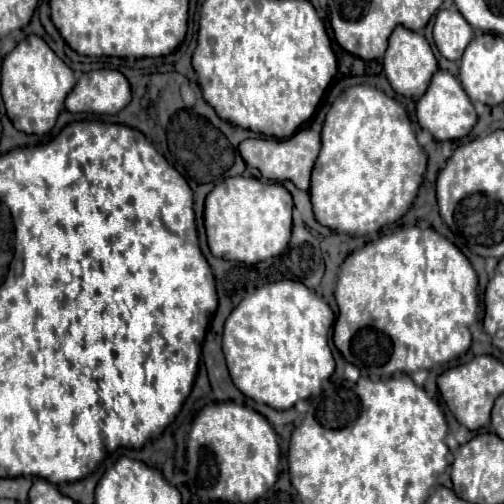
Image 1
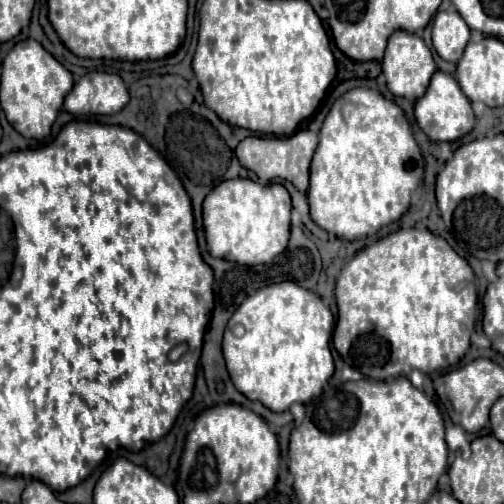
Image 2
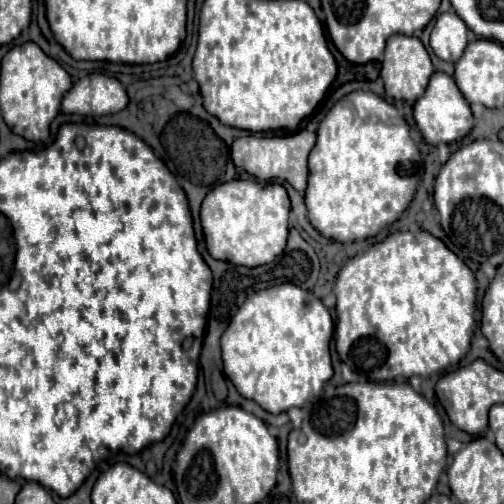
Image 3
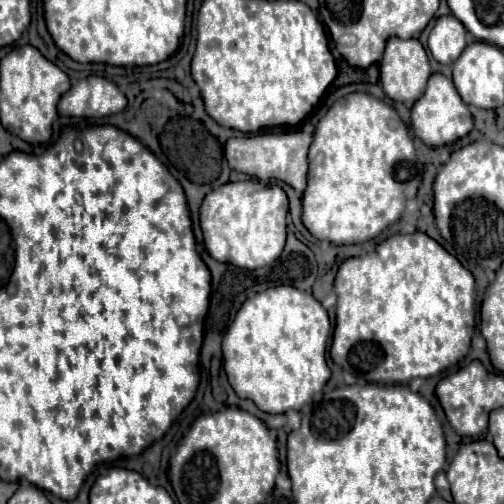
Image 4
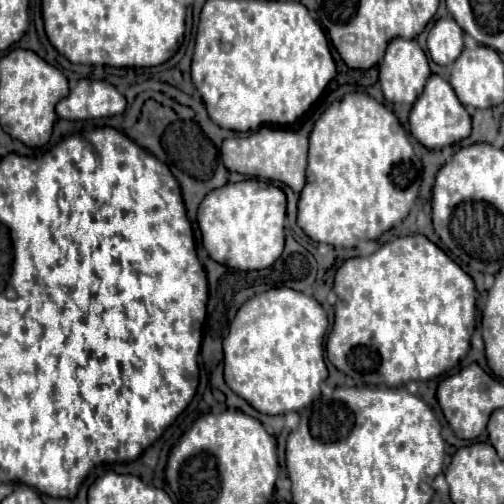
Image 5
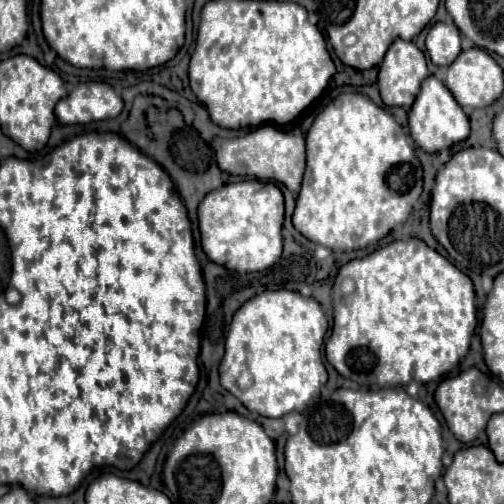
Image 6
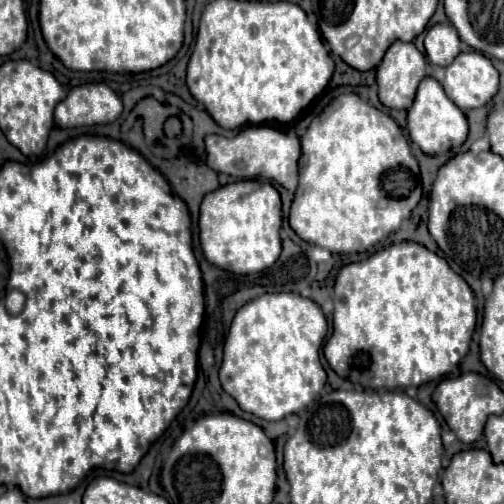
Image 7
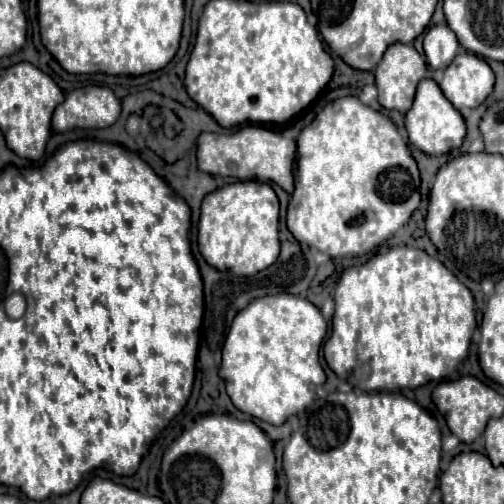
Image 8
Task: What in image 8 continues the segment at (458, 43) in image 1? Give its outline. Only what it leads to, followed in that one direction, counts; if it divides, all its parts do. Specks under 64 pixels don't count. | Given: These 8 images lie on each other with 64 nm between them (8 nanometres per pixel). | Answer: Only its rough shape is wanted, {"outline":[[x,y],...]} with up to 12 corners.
{"outline":[[446,24],[428,28],[424,54],[430,68],[446,68],[458,48]]}

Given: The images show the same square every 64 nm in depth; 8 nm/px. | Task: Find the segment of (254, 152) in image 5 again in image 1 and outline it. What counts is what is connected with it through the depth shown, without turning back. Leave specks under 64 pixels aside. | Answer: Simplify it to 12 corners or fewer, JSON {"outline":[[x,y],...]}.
{"outline":[[320,132],[246,138],[240,156],[262,178],[310,188]]}

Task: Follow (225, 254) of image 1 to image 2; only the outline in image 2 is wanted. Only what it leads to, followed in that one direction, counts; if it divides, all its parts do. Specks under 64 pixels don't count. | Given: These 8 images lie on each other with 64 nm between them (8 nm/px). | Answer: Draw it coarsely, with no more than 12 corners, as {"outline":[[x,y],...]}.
{"outline":[[248,178],[204,198],[214,258],[266,264],[290,236],[290,194]]}

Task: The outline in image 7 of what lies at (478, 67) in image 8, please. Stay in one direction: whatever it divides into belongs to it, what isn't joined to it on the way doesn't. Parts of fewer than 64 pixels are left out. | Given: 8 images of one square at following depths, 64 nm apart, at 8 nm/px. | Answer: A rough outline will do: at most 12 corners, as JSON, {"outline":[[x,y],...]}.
{"outline":[[460,52],[442,86],[458,108],[480,108],[498,92],[484,54]]}

